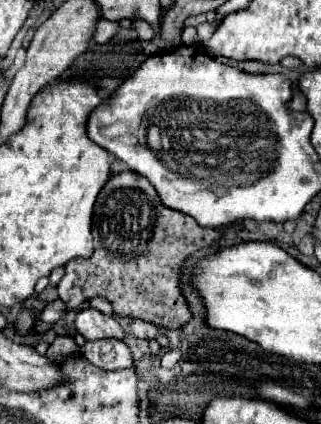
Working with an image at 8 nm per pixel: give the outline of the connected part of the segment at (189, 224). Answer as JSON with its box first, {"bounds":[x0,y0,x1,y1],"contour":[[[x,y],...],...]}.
{"bounds":[58,170,222,328],"contour":[[[126,170],[114,174],[98,194],[94,206],[92,236],[94,236],[92,258],[70,260],[66,264],[66,276],[58,284],[58,296],[66,304],[66,308],[76,310],[94,296],[104,296],[112,302],[114,314],[118,316],[134,316],[134,318],[150,320],[154,324],[162,324],[166,328],[180,328],[192,318],[190,304],[182,296],[182,288],[180,288],[182,264],[198,250],[210,248],[214,242],[220,240],[222,234],[214,228],[202,228],[196,224],[194,218],[164,206],[154,186],[142,174]]]}

